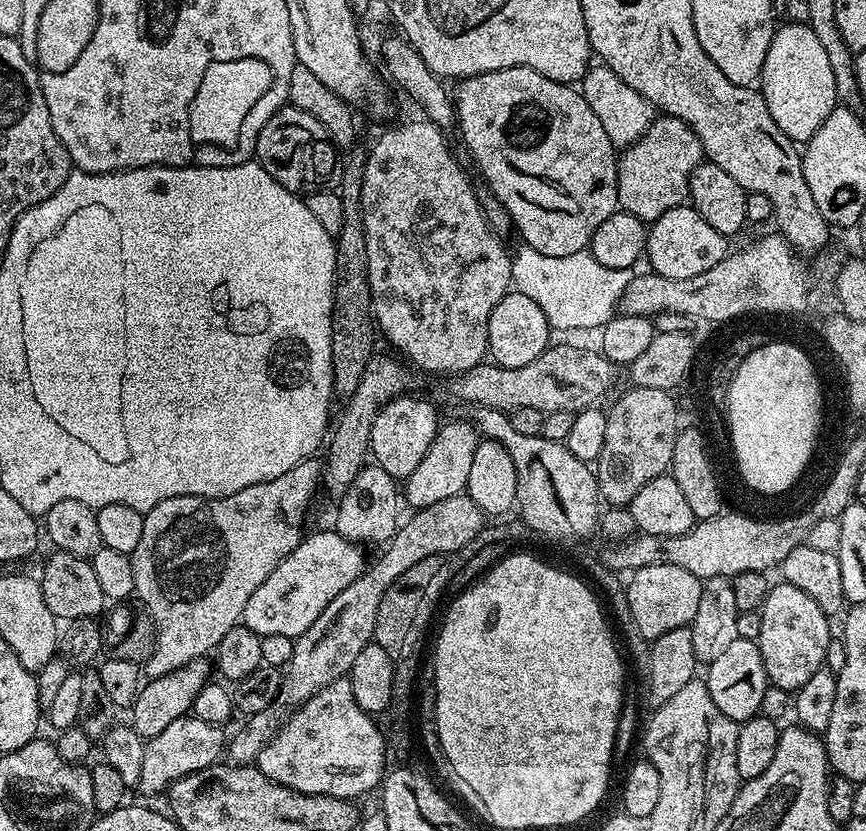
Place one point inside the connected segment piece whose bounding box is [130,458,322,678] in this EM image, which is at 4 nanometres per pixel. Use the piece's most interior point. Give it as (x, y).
(199, 559)

